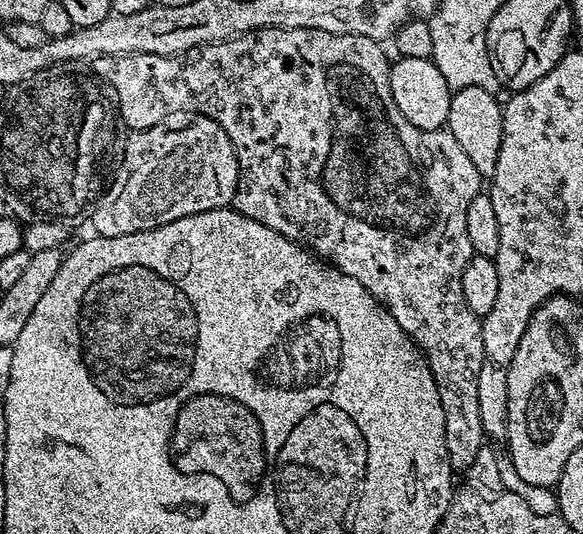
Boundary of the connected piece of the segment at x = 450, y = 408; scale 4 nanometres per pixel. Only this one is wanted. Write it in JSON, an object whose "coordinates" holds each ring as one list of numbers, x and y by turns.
{"coordinates":[[263,28,230,38,228,42,209,42,206,46,197,46,185,54,171,58,154,54,99,58,95,62,95,73,103,79,106,86,113,89,120,121,124,125,126,122,130,131,146,130,172,119,172,114,184,115,186,112,205,114,219,123,223,132,227,132,237,153,237,191,231,203,232,209,251,220,259,220,259,224,267,224,267,228,275,228,275,232,312,250,318,258,336,266,347,276,355,276,355,280,359,280,359,284,363,284,363,288,367,288,367,292,371,292,371,296,375,296,375,300,382,302,387,312,395,316,399,328,403,328,403,332,407,332,409,339,421,349,431,368,431,376,435,376,439,400,443,404,443,440,447,440,447,460,453,471,468,472,479,456,479,450,487,445,483,419,479,416,479,368,483,368,481,318,471,312,471,308,467,308,461,283,463,268,474,255,471,239,467,237,467,208,471,200,482,193,483,176,477,171,475,164,471,164,463,148,459,148,459,140,455,140,448,129,420,130,411,124,411,120,407,120,407,116,403,116,403,112,399,112,399,108,395,108,389,83,391,58,385,55,385,48,382,43,367,36,335,36,335,32,319,32,307,28]]}

